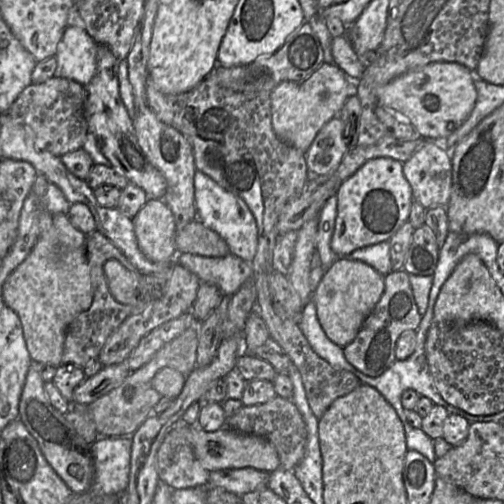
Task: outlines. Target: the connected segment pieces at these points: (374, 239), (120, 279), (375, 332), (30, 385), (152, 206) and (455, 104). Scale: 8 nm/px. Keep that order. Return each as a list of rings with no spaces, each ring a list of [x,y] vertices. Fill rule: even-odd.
[[[391,157],[367,161],[342,182],[337,191],[337,216],[331,239],[332,250],[340,257],[389,240],[409,219],[412,188],[403,174],[403,163]]]
[[[118,260],[107,261],[104,271],[109,290],[118,302],[132,305],[132,302],[141,295],[137,273],[128,270]]]
[[[404,270],[391,271],[384,276],[384,292],[364,320],[354,340],[343,347],[346,360],[362,373],[377,377],[396,360],[395,348],[400,334],[405,330],[417,330],[422,316],[412,293],[409,274]]]
[[[32,361],[19,400],[18,419],[36,439],[45,459],[59,477],[74,494],[82,494],[89,491],[93,483],[94,464],[91,444],[87,443],[65,416],[51,405],[44,389],[44,383]]]
[[[149,198],[132,219],[139,248],[155,262],[177,258],[176,222],[163,199]]]
[[[431,62],[412,69],[382,86],[379,104],[398,112],[426,140],[444,141],[470,115],[477,99],[475,72],[457,62]]]

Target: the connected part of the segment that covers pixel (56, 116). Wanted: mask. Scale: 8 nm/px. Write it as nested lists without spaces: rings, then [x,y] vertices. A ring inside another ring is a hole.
[[[55,77],[26,87],[7,113],[28,126],[33,134],[35,148],[61,157],[83,148],[89,133],[85,117],[86,90],[82,84],[67,78]]]

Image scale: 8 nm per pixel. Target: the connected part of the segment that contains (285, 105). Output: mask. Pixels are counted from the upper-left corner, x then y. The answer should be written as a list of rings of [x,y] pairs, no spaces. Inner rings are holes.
[[[323,63],[304,81],[283,81],[273,89],[273,130],[280,140],[306,153],[321,128],[338,116],[348,97],[349,83],[344,71],[334,63]]]

